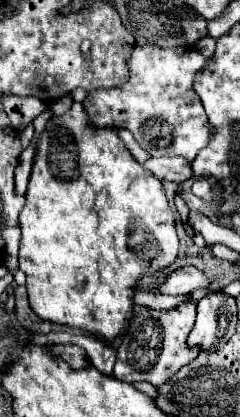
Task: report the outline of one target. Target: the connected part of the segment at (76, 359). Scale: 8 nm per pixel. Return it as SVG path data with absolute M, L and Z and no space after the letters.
M50 345L52 353L64 357L64 361L70 363L72 369L84 369L88 365L88 357L84 353L84 349L76 347L76 345Z

